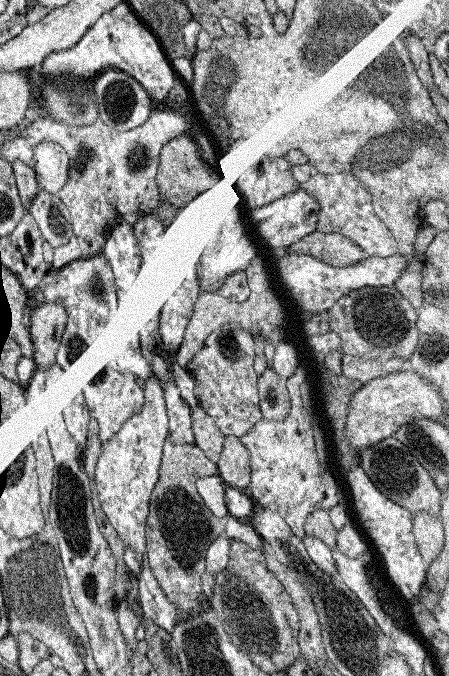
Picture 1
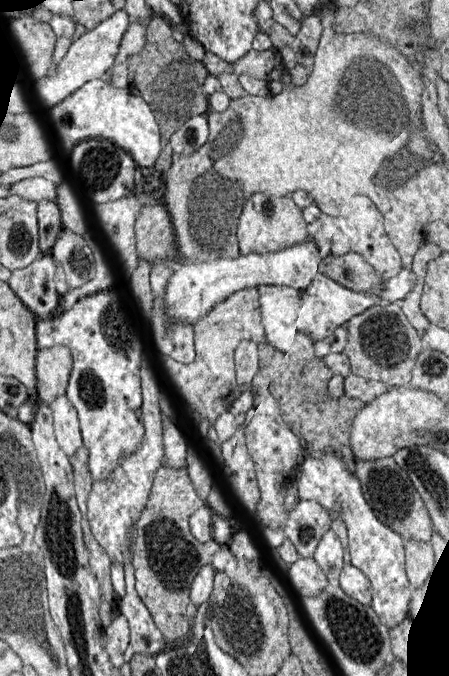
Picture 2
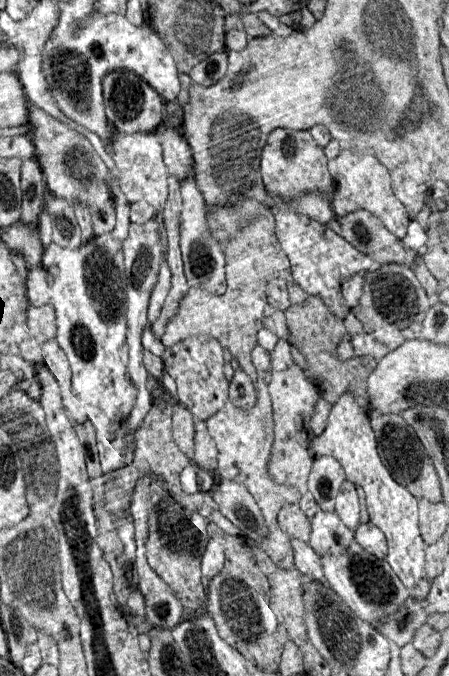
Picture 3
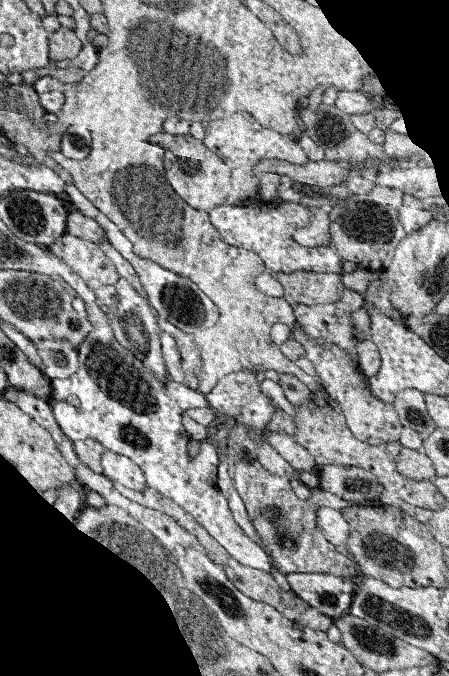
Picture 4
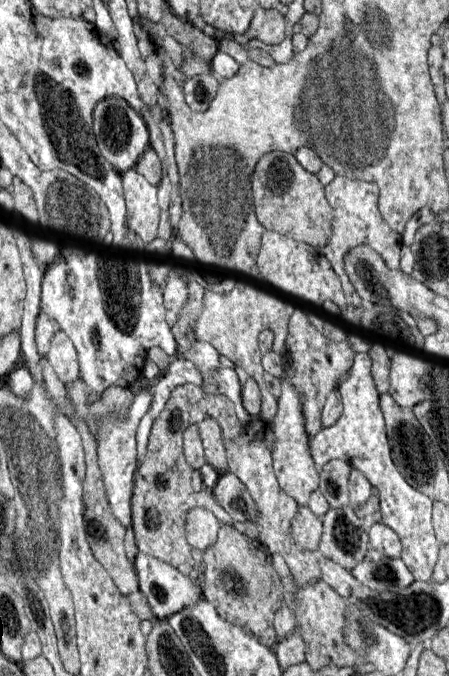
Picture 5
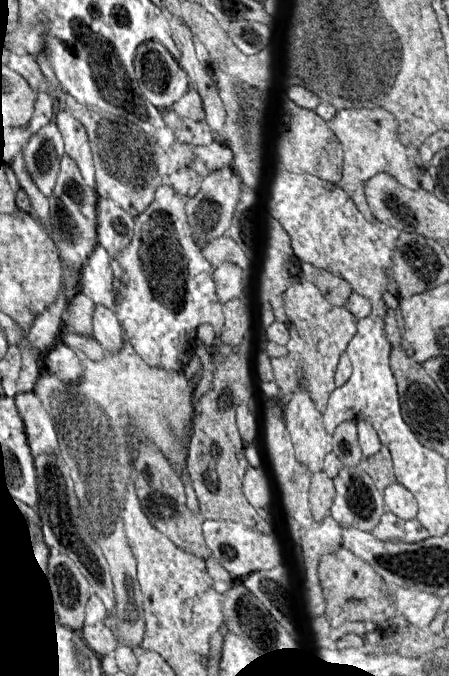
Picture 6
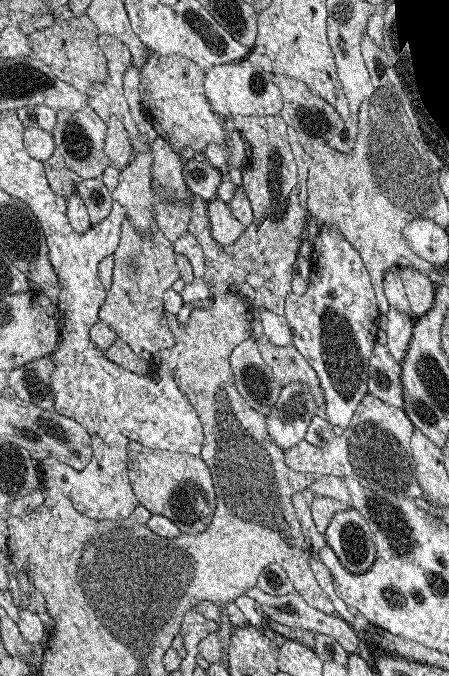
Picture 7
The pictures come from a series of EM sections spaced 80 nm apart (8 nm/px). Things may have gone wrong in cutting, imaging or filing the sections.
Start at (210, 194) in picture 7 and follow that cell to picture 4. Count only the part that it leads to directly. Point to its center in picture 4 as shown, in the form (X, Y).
(354, 484)

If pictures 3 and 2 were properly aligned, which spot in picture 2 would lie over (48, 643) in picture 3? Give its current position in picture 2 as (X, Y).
(35, 668)

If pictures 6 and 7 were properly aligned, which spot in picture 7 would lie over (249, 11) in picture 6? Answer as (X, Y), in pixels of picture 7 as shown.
(278, 606)

